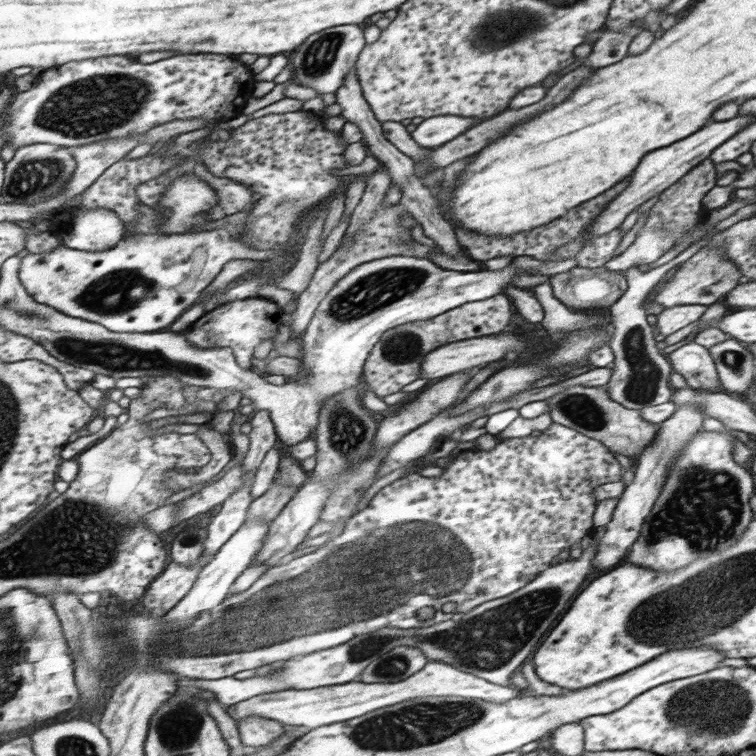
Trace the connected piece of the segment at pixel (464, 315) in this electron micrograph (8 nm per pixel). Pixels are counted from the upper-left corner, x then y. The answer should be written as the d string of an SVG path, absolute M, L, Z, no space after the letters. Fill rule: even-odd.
M501 292L483 300L467 302L427 320L407 322L389 328L379 336L378 342L373 345L367 356L367 360L371 362L367 362L367 370L363 372L364 384L369 386L369 392L373 392L376 397L400 392L405 384L418 379L415 376L420 374L419 362L423 362L422 358L426 357L427 352L451 342L501 333L503 328L511 323L511 315L509 300Z

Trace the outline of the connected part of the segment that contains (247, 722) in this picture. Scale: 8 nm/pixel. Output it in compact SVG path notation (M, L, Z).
M247 715L239 719L236 728L241 744L254 748L269 745L269 742L275 741L283 734L283 728L279 722L257 715Z

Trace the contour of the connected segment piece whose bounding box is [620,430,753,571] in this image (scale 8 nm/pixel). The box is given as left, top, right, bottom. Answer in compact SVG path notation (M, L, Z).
M698 431L687 445L683 445L681 452L671 461L671 467L667 469L667 480L663 481L662 492L657 497L649 516L643 521L641 536L639 536L626 557L620 564L633 563L643 567L649 567L653 571L667 571L681 568L689 564L695 558L711 556L721 544L723 548L731 546L735 540L743 536L747 525L751 522L751 510L749 510L749 492L753 490L753 476L737 466L733 462L733 442L735 436L728 432Z

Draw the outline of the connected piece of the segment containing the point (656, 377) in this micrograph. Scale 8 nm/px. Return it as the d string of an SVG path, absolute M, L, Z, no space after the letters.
M710 235L694 241L668 263L649 271L642 272L636 266L624 270L626 289L612 306L608 307L613 329L611 329L611 338L609 338L607 344L613 350L614 359L611 363L613 372L610 374L610 380L607 382L606 391L615 402L622 404L623 407L627 407L629 410L641 411L641 408L658 406L668 402L671 396L669 375L673 373L672 367L665 355L659 353L659 350L655 347L656 342L653 339L651 327L647 323L645 309L641 307L641 302L643 302L647 292L659 282L669 268L690 258L707 244L709 237Z

